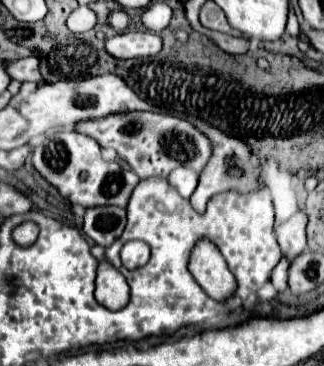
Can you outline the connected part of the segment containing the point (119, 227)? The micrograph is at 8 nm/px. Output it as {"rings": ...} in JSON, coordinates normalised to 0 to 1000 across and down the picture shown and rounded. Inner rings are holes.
{"rings":[[[302,563],[272,568],[259,585],[259,634],[302,672],[333,678],[389,617],[389,568]]]}

